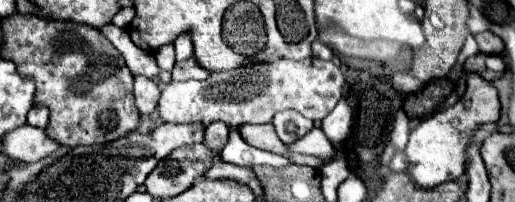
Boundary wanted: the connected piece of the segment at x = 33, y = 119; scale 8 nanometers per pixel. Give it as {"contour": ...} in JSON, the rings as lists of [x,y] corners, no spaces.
{"contour":[[[35,106],[35,108],[31,108],[31,112],[27,114],[27,124],[45,128],[45,124],[47,124],[47,116],[49,116],[47,108],[43,108],[43,106]]]}

